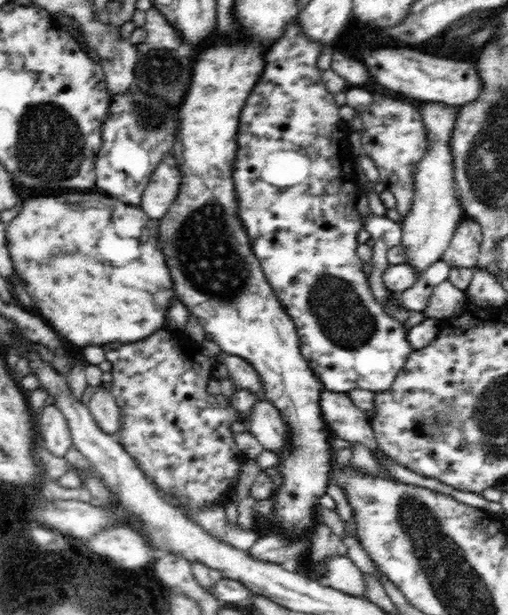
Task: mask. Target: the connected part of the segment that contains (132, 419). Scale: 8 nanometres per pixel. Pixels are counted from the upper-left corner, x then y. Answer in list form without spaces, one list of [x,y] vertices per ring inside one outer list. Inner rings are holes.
[[[159,328],[155,334],[147,336],[143,342],[111,342],[103,346],[107,362],[112,364],[112,380],[109,391],[114,395],[121,413],[121,427],[115,438],[123,448],[136,460],[145,476],[165,493],[175,495],[183,503],[183,509],[206,509],[207,505],[222,503],[227,497],[229,488],[235,490],[239,478],[239,467],[246,458],[235,439],[235,428],[242,420],[251,420],[253,410],[243,419],[235,407],[221,394],[209,394],[209,370],[212,364],[209,357],[199,353],[189,353],[187,358],[195,362],[195,368],[183,368],[183,352],[175,336],[167,328]]]

